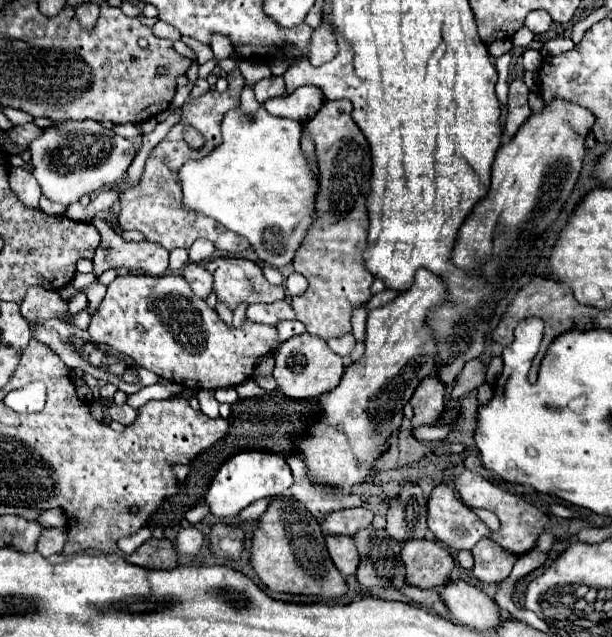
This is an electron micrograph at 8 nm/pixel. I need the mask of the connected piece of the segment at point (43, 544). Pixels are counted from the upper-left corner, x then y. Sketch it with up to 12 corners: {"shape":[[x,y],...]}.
{"shape":[[45,529],[37,541],[43,557],[61,553],[65,529]]}

